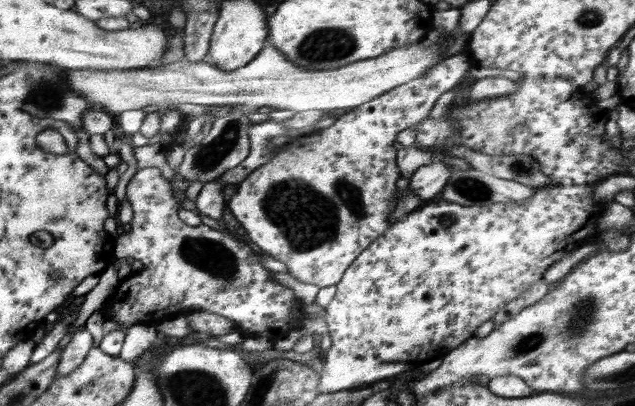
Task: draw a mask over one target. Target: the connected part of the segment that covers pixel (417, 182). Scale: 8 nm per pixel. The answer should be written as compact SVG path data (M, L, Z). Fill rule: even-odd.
M443 161L431 162L429 165L419 167L410 177L408 191L420 197L421 201L434 199L442 193L453 167Z

